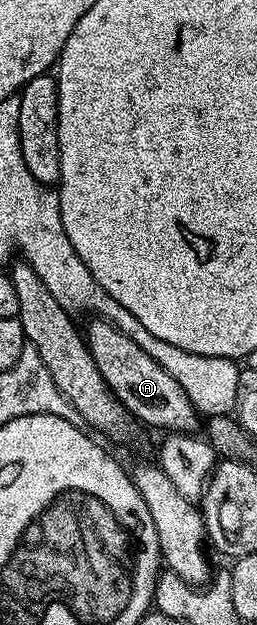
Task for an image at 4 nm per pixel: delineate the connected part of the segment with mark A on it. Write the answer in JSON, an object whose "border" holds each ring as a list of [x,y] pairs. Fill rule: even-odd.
{"border":[[[98,316],[92,317],[90,321],[87,330],[85,326],[85,337],[89,352],[93,356],[93,364],[97,364],[97,372],[101,372],[105,384],[109,384],[117,400],[125,404],[128,412],[144,427],[156,426],[157,429],[163,430],[162,432],[194,431],[197,411],[195,405],[189,400],[189,396],[185,396],[185,388],[181,388],[181,384],[177,384],[177,380],[173,380],[173,376],[169,376],[169,372],[165,372],[165,368],[161,368],[161,364],[157,364],[157,360],[153,360],[153,356],[149,356],[145,348],[141,348],[141,344],[129,340],[129,336],[122,334],[112,322],[106,322]]]}

